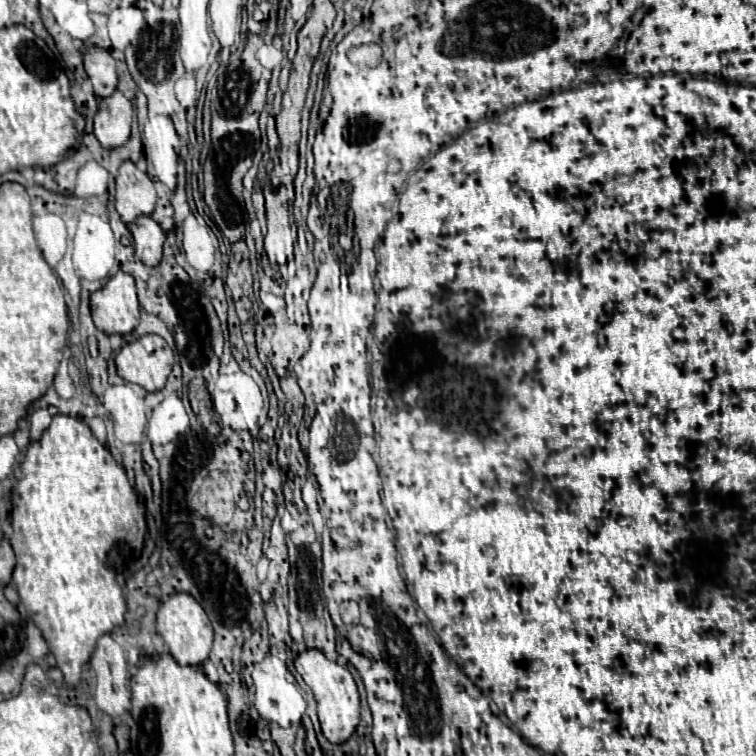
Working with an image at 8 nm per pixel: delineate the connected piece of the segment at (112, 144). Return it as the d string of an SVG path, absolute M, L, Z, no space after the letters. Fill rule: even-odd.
M116 90L110 98L100 100L100 108L94 120L94 134L102 148L114 150L130 140L130 126L134 118L132 102Z

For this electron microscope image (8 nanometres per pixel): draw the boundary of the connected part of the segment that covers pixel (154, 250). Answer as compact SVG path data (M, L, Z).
M140 216L136 218L128 230L134 236L134 248L136 256L146 264L146 266L158 266L162 260L162 244L166 240L164 230L150 218L150 216Z

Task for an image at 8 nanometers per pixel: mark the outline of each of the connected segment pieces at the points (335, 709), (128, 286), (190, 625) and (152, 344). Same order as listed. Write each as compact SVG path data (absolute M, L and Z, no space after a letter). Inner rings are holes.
M318 650L302 652L294 664L296 664L298 674L304 678L304 682L310 686L310 690L316 698L318 720L320 720L326 740L332 744L346 742L360 722L360 696L358 696L358 688L356 688L352 674L344 666L328 660Z
M118 272L104 288L90 296L92 320L104 334L130 334L140 320L140 304L136 298L134 278Z
M172 594L160 604L156 632L162 636L168 652L180 666L202 666L212 648L212 626L202 606L190 594Z
M146 334L126 344L116 356L118 374L132 384L142 386L148 392L164 388L174 364L174 352L164 338Z

